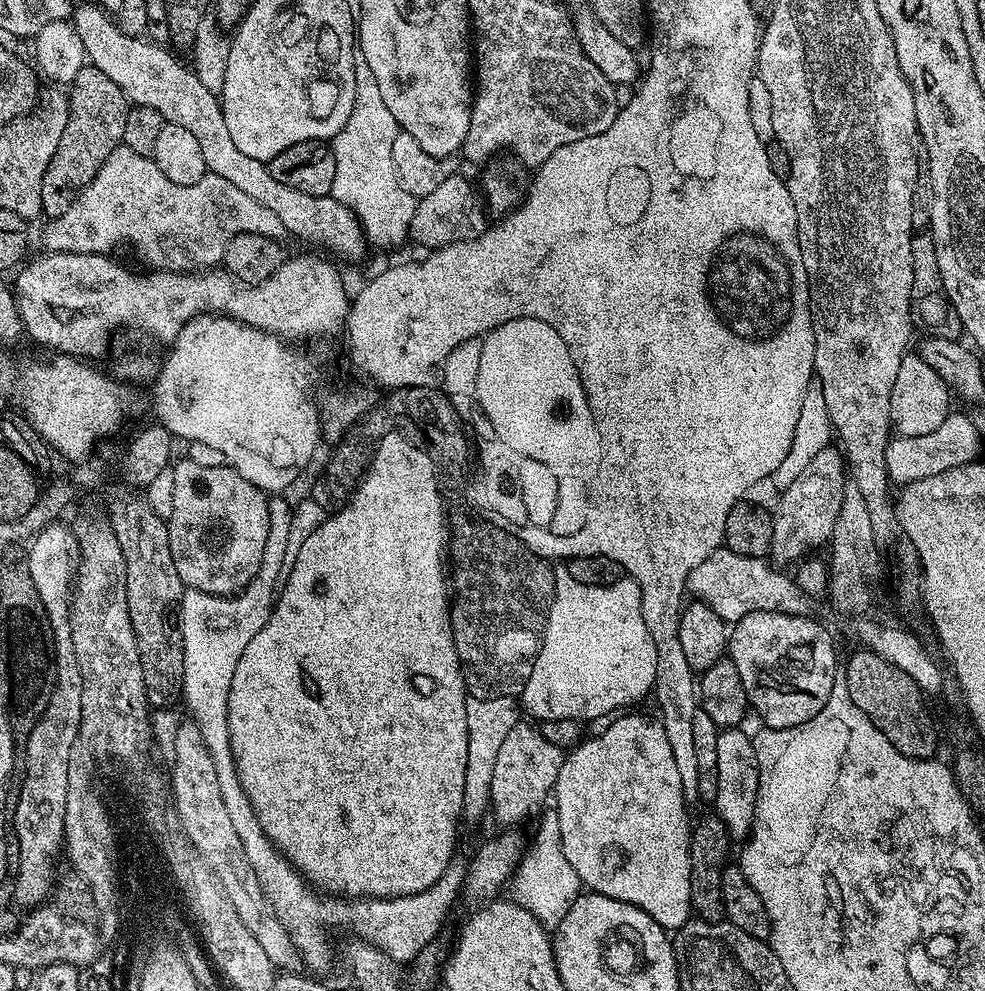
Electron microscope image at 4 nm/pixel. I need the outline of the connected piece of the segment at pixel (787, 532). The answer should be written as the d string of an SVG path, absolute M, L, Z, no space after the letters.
M824 447L818 454L814 454L814 458L810 458L803 465L805 468L783 485L781 492L784 493L772 512L770 556L777 565L795 565L805 555L804 548L810 547L811 544L820 544L823 540L824 543L831 541L834 522L838 522L838 510L841 509L846 487L845 457L836 448L837 453L832 448Z

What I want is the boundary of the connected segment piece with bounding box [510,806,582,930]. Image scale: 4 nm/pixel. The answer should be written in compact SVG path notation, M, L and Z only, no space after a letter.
M545 807L539 816L540 825L532 836L532 845L523 851L512 874L510 896L517 904L530 910L542 927L555 930L562 918L566 918L566 910L570 910L577 896L581 895L582 885L574 866L570 866L570 862L566 862L566 854L562 854L562 829L558 826L555 807Z

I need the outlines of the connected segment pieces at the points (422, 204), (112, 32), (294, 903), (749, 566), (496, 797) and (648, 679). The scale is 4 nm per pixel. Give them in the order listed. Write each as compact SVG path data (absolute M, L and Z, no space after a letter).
M457 174L446 178L446 182L440 183L435 190L430 190L430 194L417 199L414 218L410 221L408 240L421 244L424 250L445 248L454 242L473 240L475 236L482 235L490 224L487 218L489 219L484 197L479 187L475 183L471 184L463 174Z
M99 3L80 4L77 8L75 5L70 23L76 27L78 38L82 38L87 63L112 79L127 101L133 105L150 106L158 110L167 123L182 126L188 133L194 134L211 175L226 178L226 182L234 182L238 190L243 190L249 198L254 198L254 202L266 206L266 210L272 211L282 221L289 237L292 235L300 240L309 240L312 244L325 244L330 251L348 260L363 258L366 241L356 215L331 194L302 194L302 190L294 190L291 186L277 182L270 175L265 161L242 154L242 150L230 142L219 95L202 86L187 63L182 64L178 57L171 56L160 44L151 44L145 38L121 32L113 17Z
M280 494L273 495L268 502L268 517L270 526L266 534L266 550L262 554L262 562L256 577L234 596L211 596L205 592L185 591L184 597L180 600L180 611L178 619L180 622L180 633L184 639L184 691L182 693L183 703L188 703L188 712L191 723L202 730L202 742L206 750L210 752L210 759L214 761L214 770L218 773L218 786L222 789L222 799L226 805L226 811L230 813L230 822L242 844L247 847L246 858L250 866L254 866L254 874L258 874L258 882L282 926L290 934L300 959L306 965L309 964L316 972L324 972L332 964L332 948L328 945L328 936L324 933L324 920L337 920L340 924L352 928L353 937L364 940L367 944L373 944L375 948L383 952L391 960L403 962L415 961L421 950L433 943L432 939L440 932L444 924L444 915L448 907L456 900L456 895L461 895L466 875L465 865L454 862L442 874L434 886L430 886L425 892L410 894L409 896L366 896L363 898L328 898L323 904L320 901L321 893L304 878L290 861L284 857L284 853L273 844L272 839L262 830L262 822L254 814L254 806L250 806L250 798L246 790L242 788L242 782L238 778L238 770L234 762L234 754L230 746L230 726L228 725L228 703L230 702L230 682L234 682L234 670L238 670L238 658L242 658L242 650L250 643L250 638L266 626L266 622L272 617L272 605L276 603L278 589L282 584L282 573L289 563L286 558L288 539L290 538L290 518L292 517L293 505L284 501L285 497Z
M721 546L714 554L710 554L710 558L706 558L706 562L690 570L686 588L691 595L692 592L696 595L693 597L699 603L710 606L710 610L714 610L714 614L726 622L741 620L746 618L746 614L754 614L758 610L785 612L795 616L809 615L813 611L813 601L800 589L795 579L784 572L787 571L773 566L767 559L734 554L734 550Z
M524 720L515 724L498 750L497 765L493 771L489 803L497 822L512 826L533 811L534 814L545 803L546 794L553 791L564 758L564 750L548 741L535 725L532 727Z
M625 578L608 588L596 584L596 590L592 590L590 584L590 592L586 592L586 614L582 614L582 608L553 609L552 619L544 627L544 641L540 647L544 656L536 656L530 678L518 697L523 711L537 716L537 721L574 719L585 722L618 706L635 705L635 700L653 691L658 650L654 650L654 638L650 638L650 630L646 630L646 622L642 620L637 580Z

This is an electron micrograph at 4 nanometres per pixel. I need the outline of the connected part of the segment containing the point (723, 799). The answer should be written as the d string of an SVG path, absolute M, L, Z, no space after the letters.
M743 727L726 728L718 734L718 766L716 767L716 781L718 790L714 801L715 815L728 827L729 837L740 842L752 830L754 822L754 806L758 794L758 754L756 741L751 735L744 733Z

